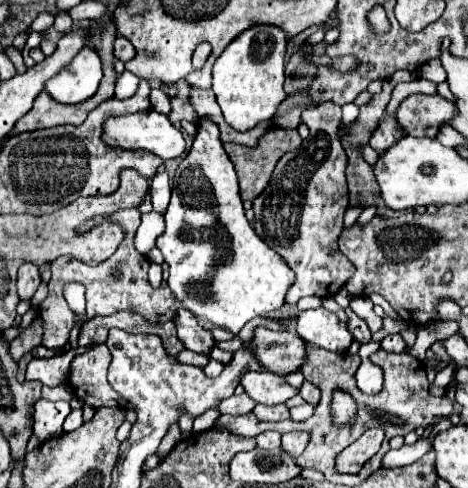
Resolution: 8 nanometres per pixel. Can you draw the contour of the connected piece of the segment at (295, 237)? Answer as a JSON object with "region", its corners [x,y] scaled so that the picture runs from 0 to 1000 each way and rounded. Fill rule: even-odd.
{"region":[[[688,209],[679,221],[658,221],[658,225],[650,225],[650,230],[645,230],[645,250],[662,262],[662,279],[658,279],[654,287],[645,287],[645,295],[641,295],[628,311],[615,311],[615,316],[607,316],[607,320],[594,328],[594,336],[590,336],[590,344],[585,344],[585,357],[581,357],[581,369],[573,373],[573,381],[564,385],[564,393],[538,410],[538,430],[543,430],[543,439],[547,439],[547,447],[543,447],[543,471],[547,471],[547,480],[551,480],[577,508],[585,508],[585,516],[594,516],[594,520],[611,533],[611,541],[628,553],[628,561],[632,561],[628,582],[624,582],[620,594],[611,598],[611,623],[620,623],[620,627],[632,623],[632,619],[637,619],[641,611],[650,611],[650,607],[684,607],[684,611],[718,607],[718,598],[722,598],[722,594],[739,582],[739,574],[761,557],[761,549],[748,541],[748,533],[739,533],[739,525],[735,525],[731,516],[722,516],[722,484],[726,484],[726,475],[731,475],[731,467],[735,467],[735,434],[739,434],[739,426],[744,426],[744,377],[739,377],[739,357],[735,357],[735,348],[739,348],[739,311],[735,311],[735,303],[731,303],[731,295],[726,295],[726,287],[722,287],[722,279],[718,279],[722,262],[726,262],[726,238],[731,238],[731,225],[726,225],[726,217],[714,213],[714,209]]]}

